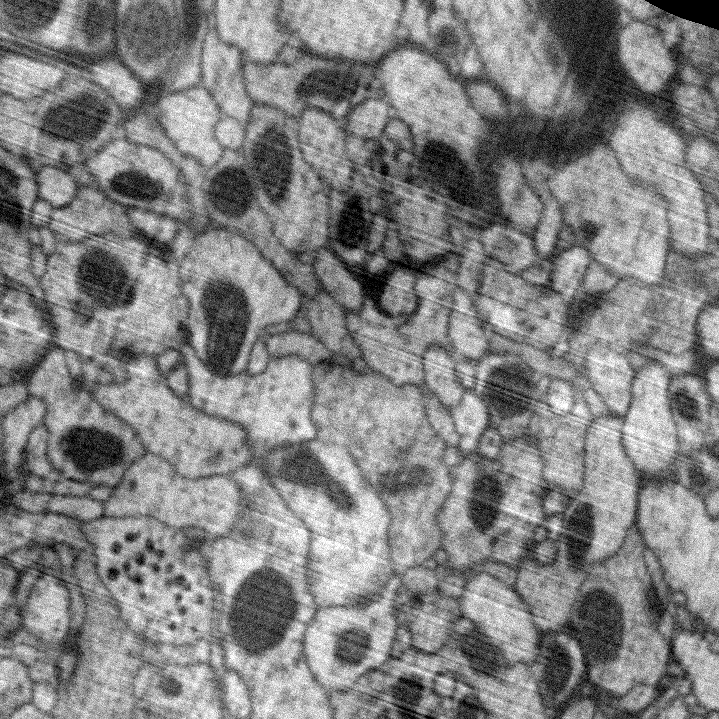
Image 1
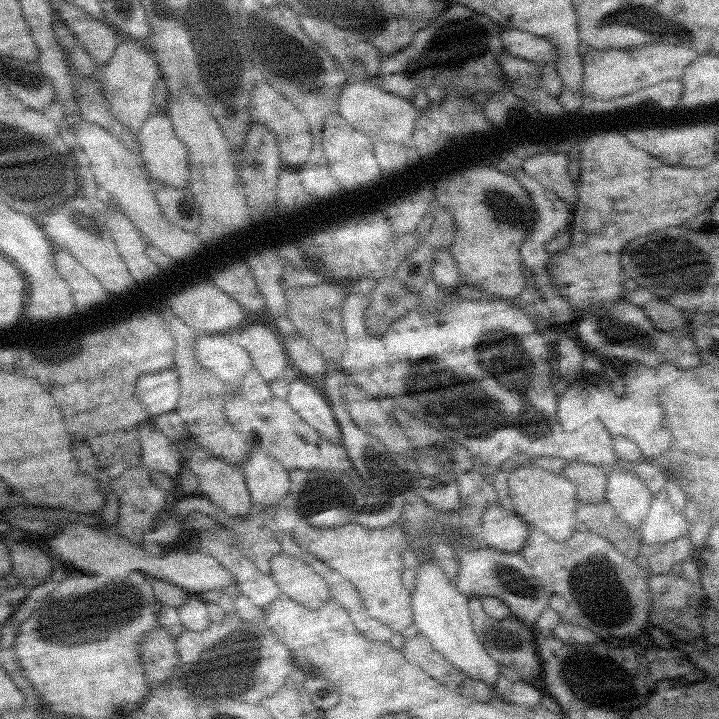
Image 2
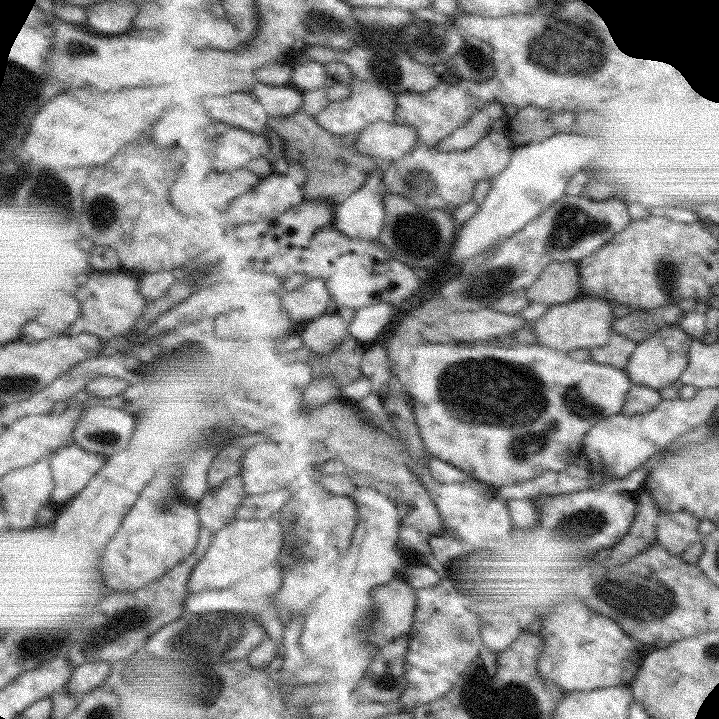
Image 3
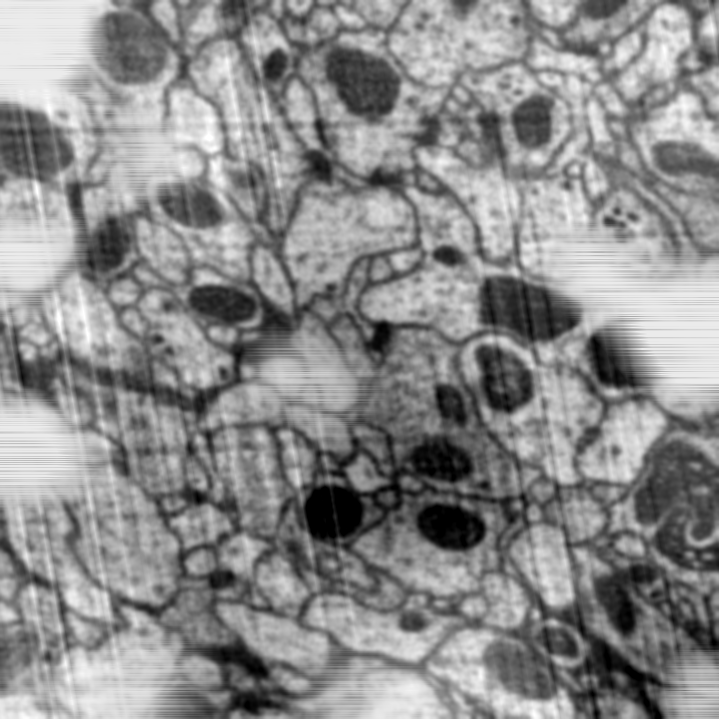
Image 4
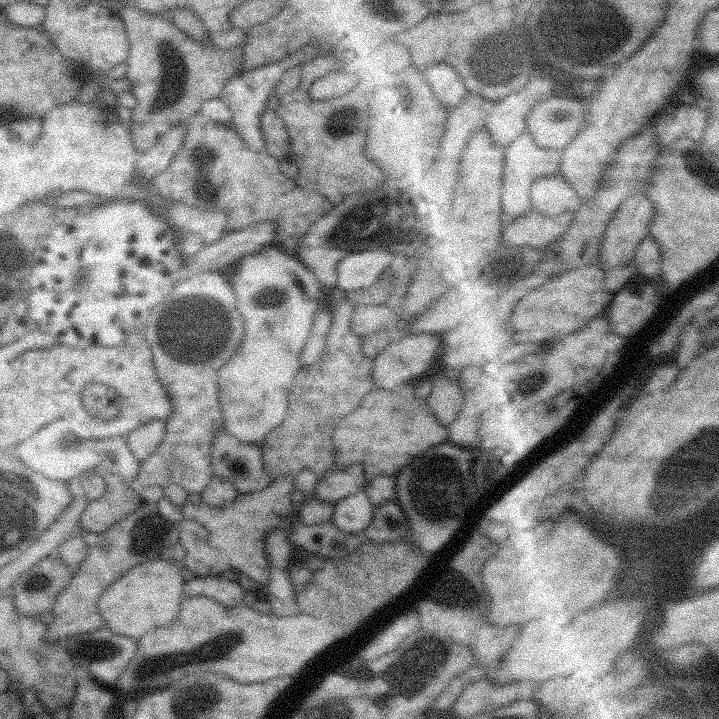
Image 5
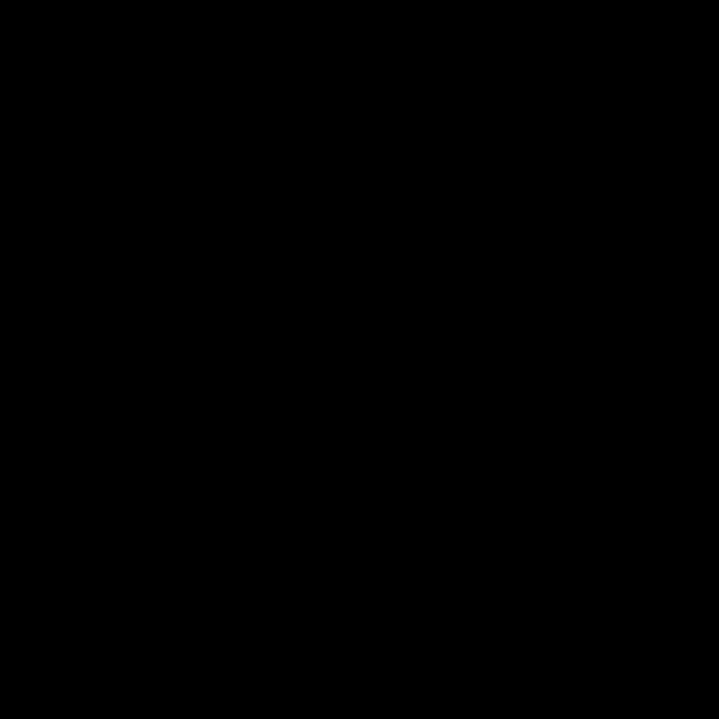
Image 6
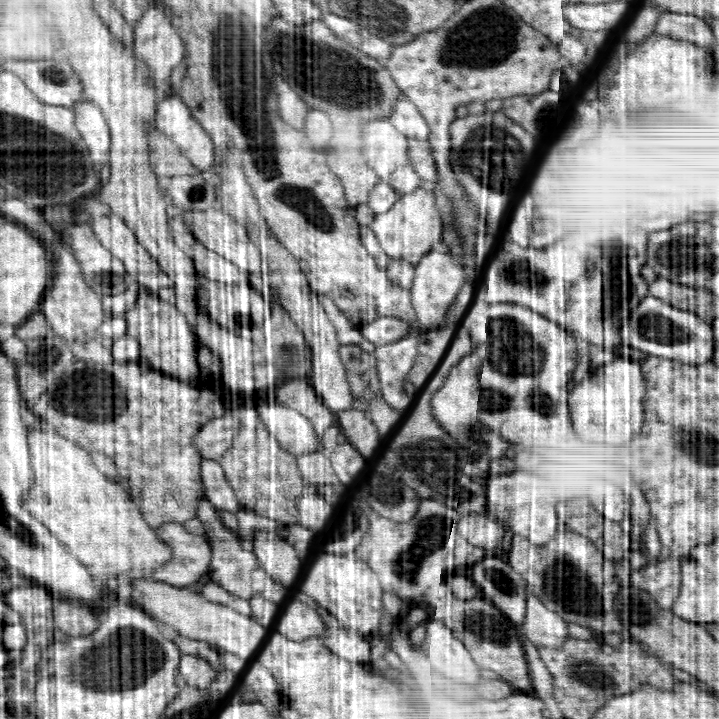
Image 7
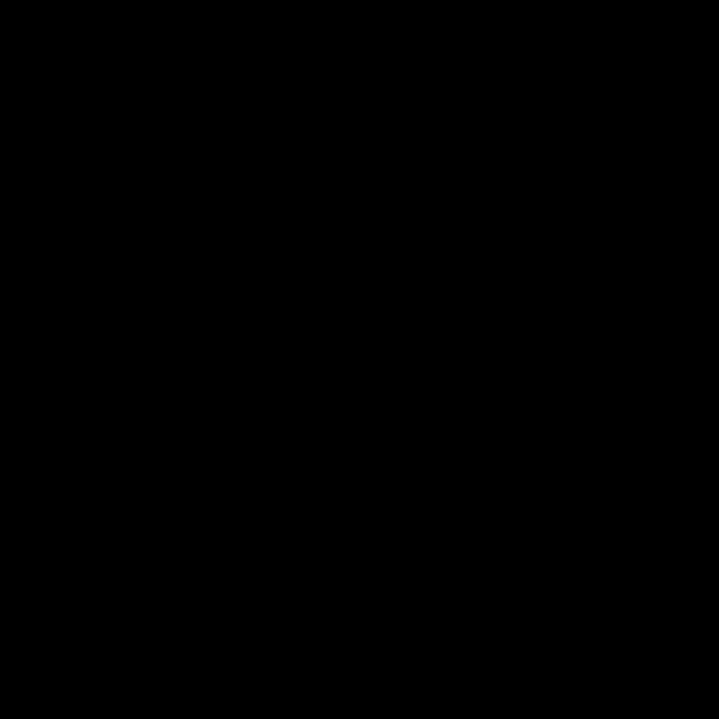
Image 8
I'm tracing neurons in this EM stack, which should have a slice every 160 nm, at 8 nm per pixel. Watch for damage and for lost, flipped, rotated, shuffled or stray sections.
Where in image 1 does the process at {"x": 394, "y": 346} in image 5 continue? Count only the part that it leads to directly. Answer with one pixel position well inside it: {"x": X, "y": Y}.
{"x": 345, "y": 289}

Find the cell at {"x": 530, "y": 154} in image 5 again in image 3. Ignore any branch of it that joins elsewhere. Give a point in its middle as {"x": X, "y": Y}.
{"x": 74, "y": 468}

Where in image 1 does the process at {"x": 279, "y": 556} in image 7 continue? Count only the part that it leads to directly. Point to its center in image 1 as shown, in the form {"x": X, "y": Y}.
{"x": 611, "y": 375}

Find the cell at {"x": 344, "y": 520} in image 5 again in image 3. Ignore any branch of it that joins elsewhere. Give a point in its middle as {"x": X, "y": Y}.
{"x": 368, "y": 324}

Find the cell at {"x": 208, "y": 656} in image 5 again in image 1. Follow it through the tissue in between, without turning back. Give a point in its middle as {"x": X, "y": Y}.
{"x": 597, "y": 520}

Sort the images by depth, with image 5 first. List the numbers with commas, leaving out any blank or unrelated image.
5, 1, 4, 7, 2, 3

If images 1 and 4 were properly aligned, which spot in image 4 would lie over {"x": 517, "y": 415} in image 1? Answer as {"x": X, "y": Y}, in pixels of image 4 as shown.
{"x": 357, "y": 528}

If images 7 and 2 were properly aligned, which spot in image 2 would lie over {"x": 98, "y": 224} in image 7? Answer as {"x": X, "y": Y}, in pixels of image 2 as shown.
{"x": 87, "y": 242}

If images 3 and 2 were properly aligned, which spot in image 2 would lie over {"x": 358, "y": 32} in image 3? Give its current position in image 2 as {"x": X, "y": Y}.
{"x": 217, "y": 662}

